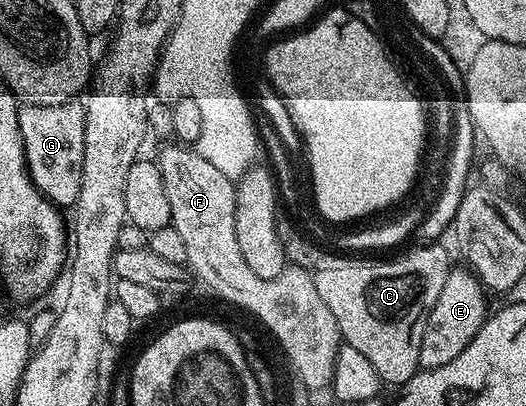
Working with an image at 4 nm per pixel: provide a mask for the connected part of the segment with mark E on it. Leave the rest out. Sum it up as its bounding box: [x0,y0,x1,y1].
[419,268,491,369]

